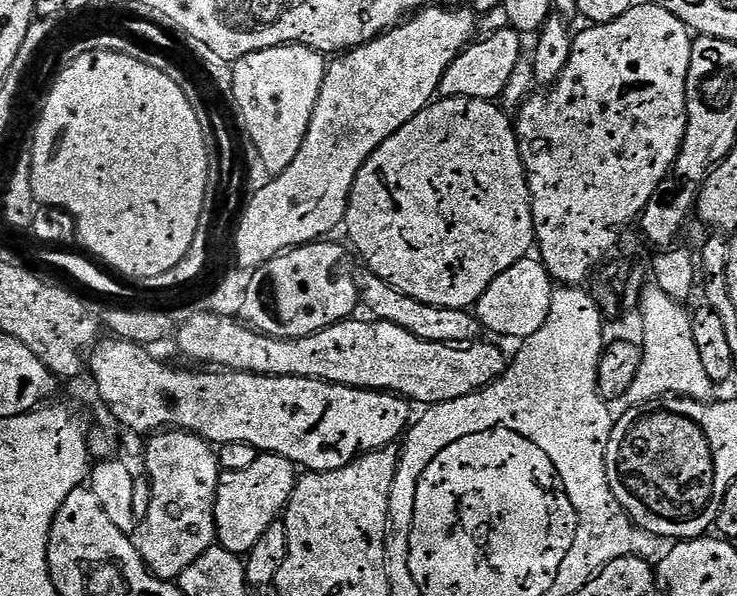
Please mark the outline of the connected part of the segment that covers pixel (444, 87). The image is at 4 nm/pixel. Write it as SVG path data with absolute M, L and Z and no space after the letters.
M503 26L497 30L493 36L488 36L485 40L477 39L468 45L464 51L458 54L458 58L454 58L454 62L450 62L450 66L446 70L446 74L442 74L442 82L440 83L439 95L444 98L474 98L475 100L499 101L503 97L506 90L506 82L510 82L510 74L514 74L514 70L522 62L520 56L524 52L524 44L521 33L517 32L511 26Z

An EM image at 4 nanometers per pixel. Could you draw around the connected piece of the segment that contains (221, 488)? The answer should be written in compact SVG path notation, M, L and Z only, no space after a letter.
M262 454L246 470L221 471L216 491L216 539L219 547L243 557L270 526L281 519L298 479L297 465L286 458Z

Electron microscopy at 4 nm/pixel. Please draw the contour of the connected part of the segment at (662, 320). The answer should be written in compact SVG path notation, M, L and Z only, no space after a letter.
M645 287L638 305L640 316L644 319L644 357L638 378L634 378L628 391L627 403L651 405L668 397L705 402L713 399L714 382L702 367L702 358L698 355L698 346L694 346L692 337L692 316L684 307L681 301L670 298L670 294L661 288Z

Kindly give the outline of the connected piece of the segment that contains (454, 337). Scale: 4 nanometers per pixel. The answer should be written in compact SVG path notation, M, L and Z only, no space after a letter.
M369 275L367 279L368 281L360 284L360 298L363 307L368 307L376 320L385 320L387 324L402 326L402 330L410 330L410 334L414 334L426 342L467 346L481 339L480 321L471 311L462 308L430 306L426 302L418 302L418 298L410 298L406 294L402 294L397 288L376 276Z

